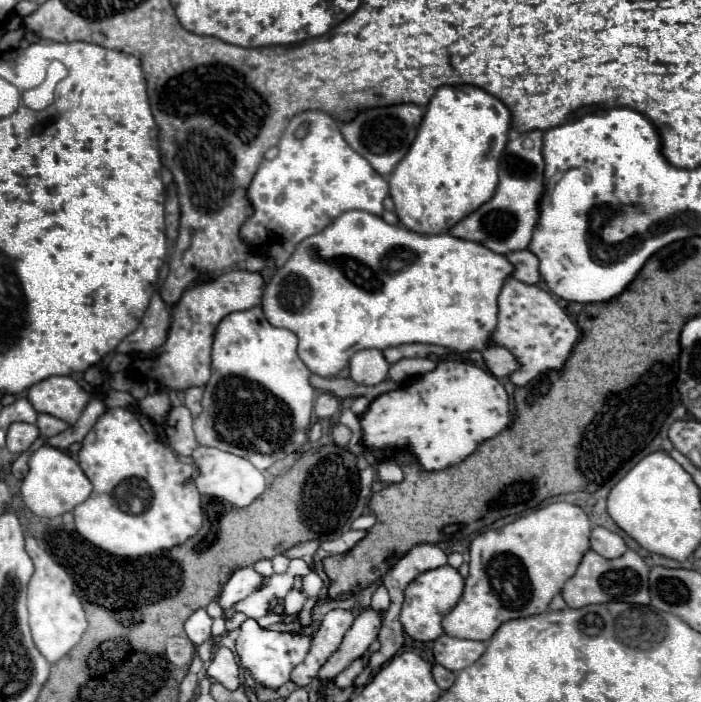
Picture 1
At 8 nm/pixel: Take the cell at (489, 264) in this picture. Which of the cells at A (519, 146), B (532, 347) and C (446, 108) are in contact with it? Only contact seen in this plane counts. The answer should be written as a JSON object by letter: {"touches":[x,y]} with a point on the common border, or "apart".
{"A":{"touches":[477,242]},"B":{"touches":[498,309]},"C":{"touches":[421,232]}}

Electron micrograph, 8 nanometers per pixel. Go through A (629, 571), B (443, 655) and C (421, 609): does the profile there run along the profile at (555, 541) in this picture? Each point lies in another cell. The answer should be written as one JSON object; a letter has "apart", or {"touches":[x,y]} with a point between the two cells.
{"A":{"touches":[568,579]},"B":{"touches":[463,638]},"C":{"touches":[453,606]}}

